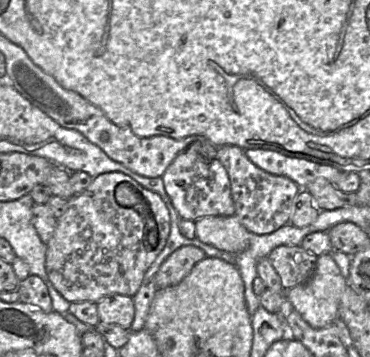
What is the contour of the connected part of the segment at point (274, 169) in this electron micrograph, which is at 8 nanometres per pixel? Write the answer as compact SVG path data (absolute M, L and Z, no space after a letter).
M246 149L244 152L260 169L274 175L285 176L302 189L317 179L326 179L334 185L342 173L336 167L289 157L274 149Z

